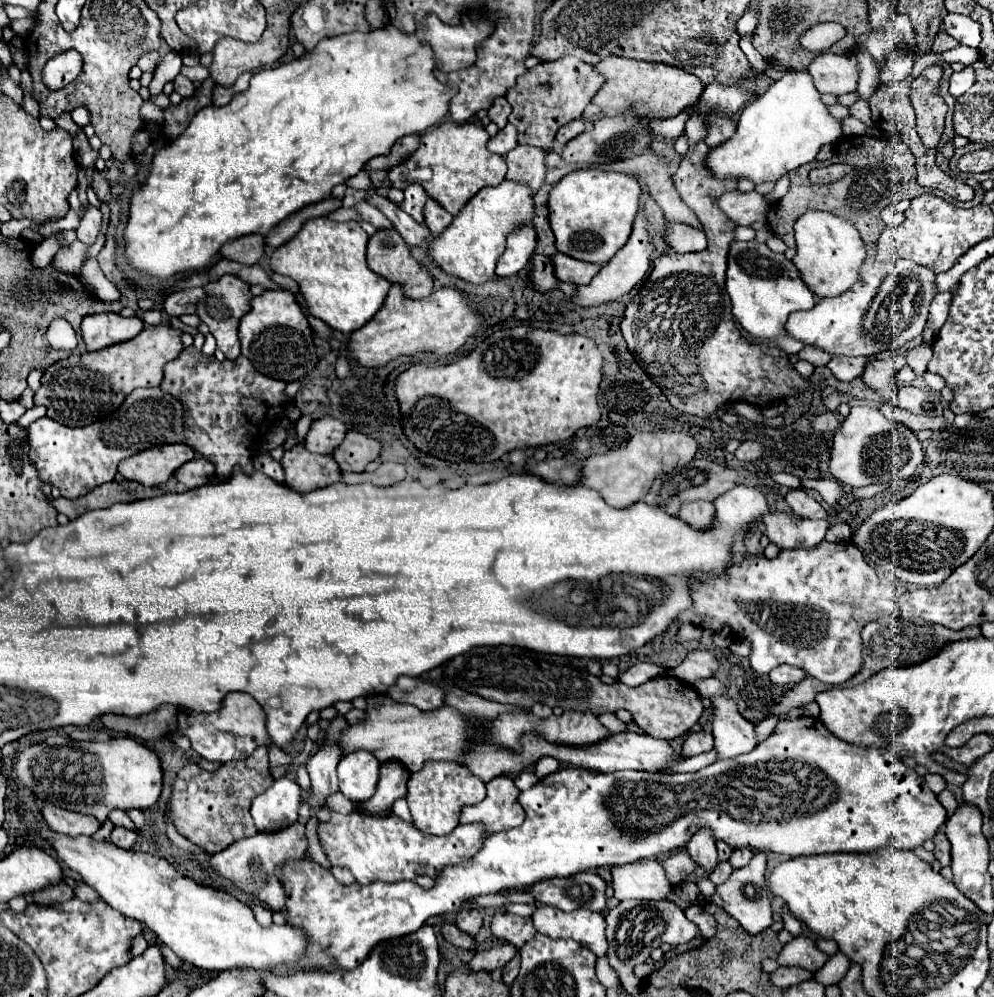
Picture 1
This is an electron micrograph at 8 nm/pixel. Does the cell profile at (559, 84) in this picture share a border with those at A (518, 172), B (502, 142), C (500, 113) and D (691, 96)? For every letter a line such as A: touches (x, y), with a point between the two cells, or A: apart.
A: touches (534, 146)
B: touches (517, 131)
C: touches (511, 108)
D: touches (603, 82)

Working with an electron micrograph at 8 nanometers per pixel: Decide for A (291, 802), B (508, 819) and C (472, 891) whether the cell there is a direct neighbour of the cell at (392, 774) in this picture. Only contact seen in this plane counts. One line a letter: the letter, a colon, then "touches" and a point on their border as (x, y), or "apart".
A: apart
B: apart
C: apart

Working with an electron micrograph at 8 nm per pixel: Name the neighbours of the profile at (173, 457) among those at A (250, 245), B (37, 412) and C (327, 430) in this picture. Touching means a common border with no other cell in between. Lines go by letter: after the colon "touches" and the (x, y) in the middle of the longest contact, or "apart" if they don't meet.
A: apart
B: apart
C: apart

